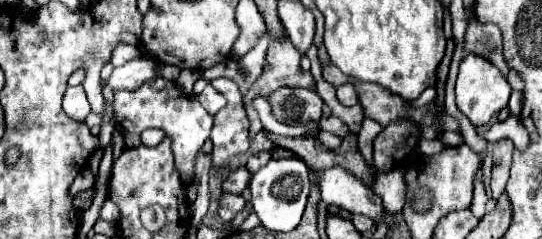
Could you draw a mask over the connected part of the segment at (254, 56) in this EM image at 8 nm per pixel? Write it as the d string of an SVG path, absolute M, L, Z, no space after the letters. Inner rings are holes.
M262 34L258 38L256 46L246 56L242 56L240 60L224 60L224 62L208 68L208 70L202 70L202 78L204 80L214 80L214 78L222 78L222 76L230 78L230 80L234 80L238 84L242 96L246 96L250 86L262 74L268 42L270 42L270 36Z

